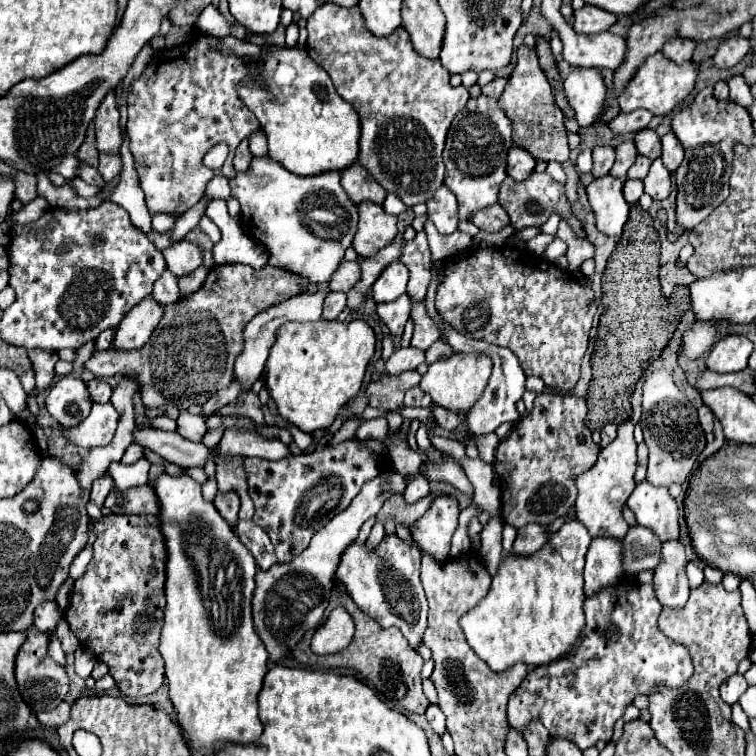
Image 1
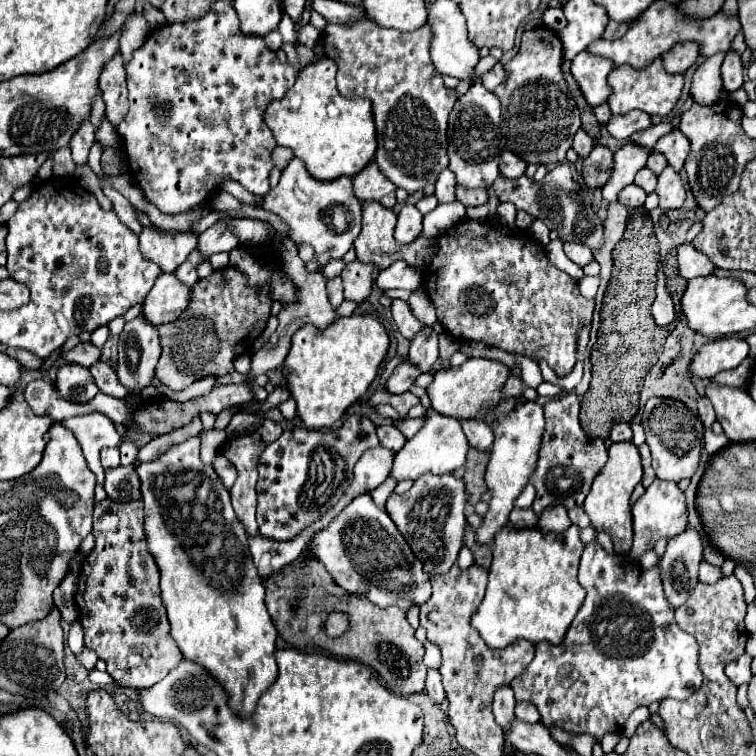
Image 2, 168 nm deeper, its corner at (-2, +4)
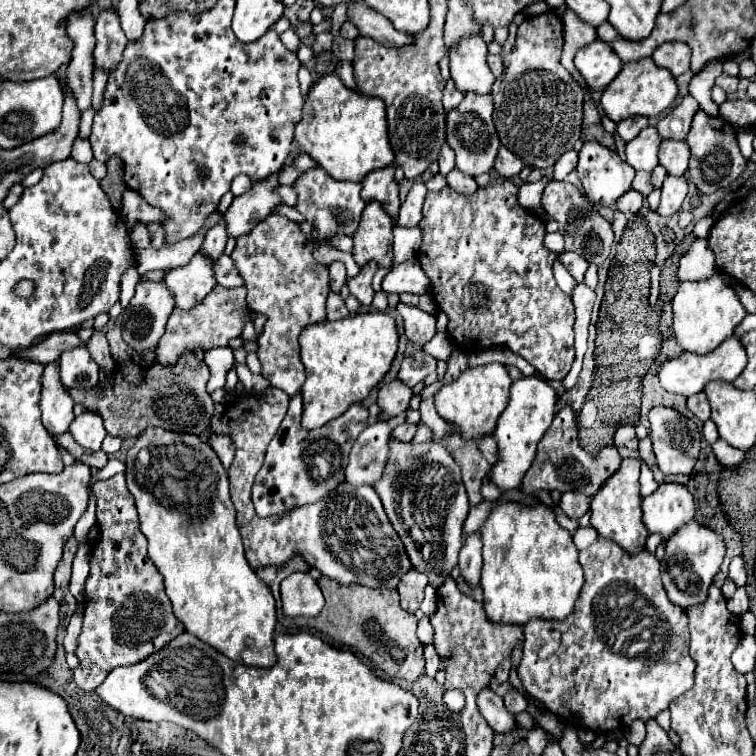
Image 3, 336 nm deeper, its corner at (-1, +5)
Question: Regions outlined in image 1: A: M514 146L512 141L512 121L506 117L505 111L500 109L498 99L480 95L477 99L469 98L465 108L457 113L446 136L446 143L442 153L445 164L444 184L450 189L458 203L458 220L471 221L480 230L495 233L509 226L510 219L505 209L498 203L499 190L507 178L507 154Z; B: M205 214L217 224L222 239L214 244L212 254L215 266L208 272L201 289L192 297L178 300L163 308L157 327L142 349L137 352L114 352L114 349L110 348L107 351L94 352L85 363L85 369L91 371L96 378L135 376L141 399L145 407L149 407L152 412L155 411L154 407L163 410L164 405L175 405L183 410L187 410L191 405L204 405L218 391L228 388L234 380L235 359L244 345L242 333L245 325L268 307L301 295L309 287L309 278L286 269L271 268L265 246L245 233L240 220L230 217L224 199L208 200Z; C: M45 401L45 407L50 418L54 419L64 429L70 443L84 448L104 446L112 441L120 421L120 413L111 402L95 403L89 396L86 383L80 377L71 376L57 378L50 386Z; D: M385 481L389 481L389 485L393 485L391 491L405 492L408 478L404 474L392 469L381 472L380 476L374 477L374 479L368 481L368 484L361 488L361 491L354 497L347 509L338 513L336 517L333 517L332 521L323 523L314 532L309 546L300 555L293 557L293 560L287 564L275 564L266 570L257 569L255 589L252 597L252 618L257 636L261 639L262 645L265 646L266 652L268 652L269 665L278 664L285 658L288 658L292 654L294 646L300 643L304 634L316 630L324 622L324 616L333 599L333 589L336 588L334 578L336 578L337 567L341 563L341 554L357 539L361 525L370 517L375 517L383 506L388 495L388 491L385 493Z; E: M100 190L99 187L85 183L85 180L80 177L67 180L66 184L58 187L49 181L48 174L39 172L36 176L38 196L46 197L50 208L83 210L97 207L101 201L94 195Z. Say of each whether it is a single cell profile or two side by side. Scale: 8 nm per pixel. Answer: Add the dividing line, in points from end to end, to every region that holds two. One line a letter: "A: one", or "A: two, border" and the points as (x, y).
A: two, border (497, 201), (495, 204), (477, 210), (470, 219)
B: two, border (267, 264), (265, 263), (257, 269), (249, 263), (242, 262), (218, 263), (215, 265)
C: two, border (94, 402), (90, 406), (88, 414), (75, 428), (64, 430)
D: one
E: two, border (65, 184), (79, 196), (93, 196)

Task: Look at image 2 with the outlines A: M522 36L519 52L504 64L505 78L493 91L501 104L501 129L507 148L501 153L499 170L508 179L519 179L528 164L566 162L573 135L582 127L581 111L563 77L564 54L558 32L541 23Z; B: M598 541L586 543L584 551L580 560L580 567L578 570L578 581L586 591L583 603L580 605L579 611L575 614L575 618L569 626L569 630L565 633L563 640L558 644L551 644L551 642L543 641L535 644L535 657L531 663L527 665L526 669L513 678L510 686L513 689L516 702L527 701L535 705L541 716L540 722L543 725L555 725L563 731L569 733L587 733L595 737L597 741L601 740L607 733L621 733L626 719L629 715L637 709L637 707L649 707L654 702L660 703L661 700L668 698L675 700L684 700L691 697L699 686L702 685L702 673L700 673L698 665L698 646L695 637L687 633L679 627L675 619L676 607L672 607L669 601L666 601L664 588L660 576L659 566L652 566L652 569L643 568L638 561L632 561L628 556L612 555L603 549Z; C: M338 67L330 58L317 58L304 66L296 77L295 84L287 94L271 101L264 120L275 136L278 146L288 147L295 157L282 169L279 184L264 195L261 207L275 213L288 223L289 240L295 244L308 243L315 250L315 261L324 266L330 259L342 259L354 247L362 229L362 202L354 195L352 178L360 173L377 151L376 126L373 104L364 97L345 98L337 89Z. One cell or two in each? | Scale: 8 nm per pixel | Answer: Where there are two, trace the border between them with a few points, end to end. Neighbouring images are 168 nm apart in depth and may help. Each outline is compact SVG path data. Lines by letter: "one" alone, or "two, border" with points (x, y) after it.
A: two, border (507, 149), (518, 156), (528, 163)
B: one
C: two, border (295, 157), (320, 180), (332, 180), (343, 175), (351, 178)

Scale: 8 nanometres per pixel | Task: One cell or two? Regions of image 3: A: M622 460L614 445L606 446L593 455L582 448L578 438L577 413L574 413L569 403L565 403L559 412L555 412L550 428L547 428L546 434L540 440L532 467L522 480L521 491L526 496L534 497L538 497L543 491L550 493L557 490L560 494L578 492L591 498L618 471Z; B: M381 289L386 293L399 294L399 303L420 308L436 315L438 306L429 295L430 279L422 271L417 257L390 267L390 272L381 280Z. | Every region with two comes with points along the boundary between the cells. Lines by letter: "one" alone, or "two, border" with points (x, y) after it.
A: one
B: two, border (428, 293), (415, 294), (404, 291), (399, 294)

